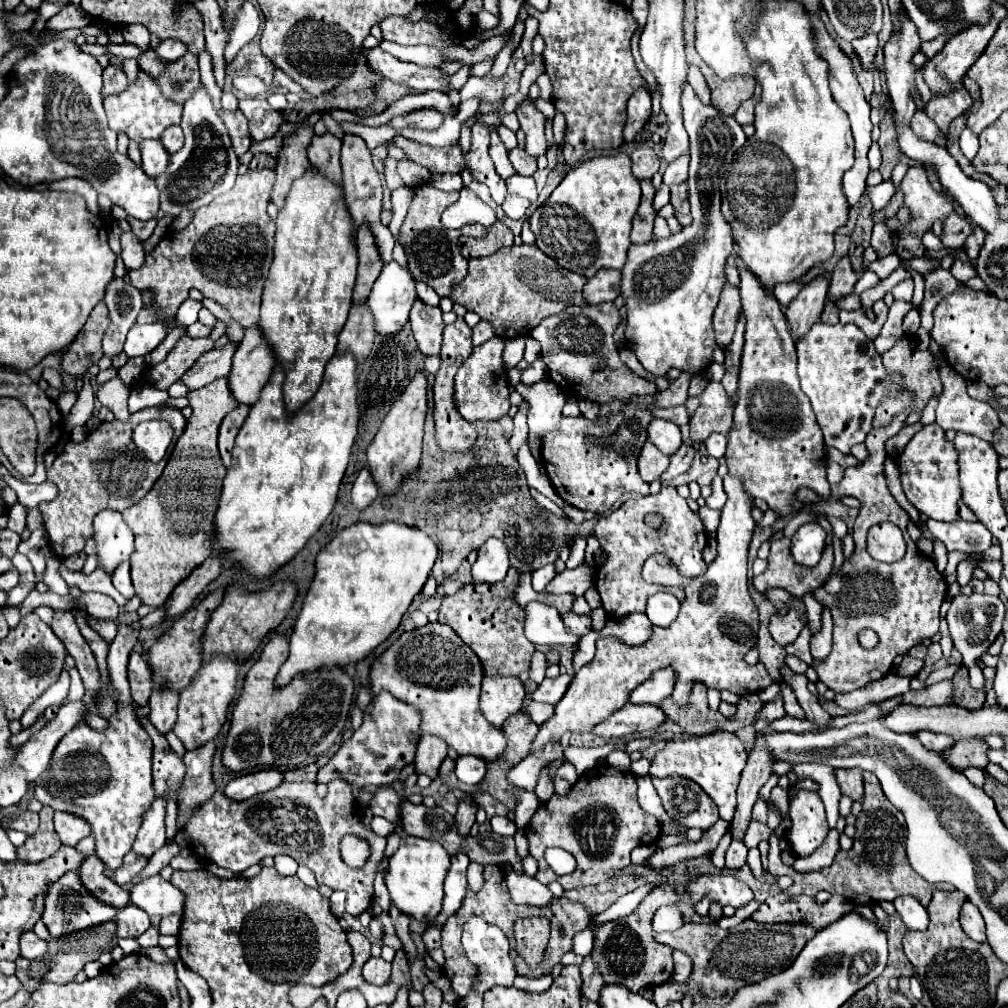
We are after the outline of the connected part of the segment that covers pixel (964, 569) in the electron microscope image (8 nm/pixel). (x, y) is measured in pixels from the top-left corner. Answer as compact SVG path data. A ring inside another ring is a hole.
M968 559L958 565L958 585L968 585L972 579L972 571L976 569L976 561Z

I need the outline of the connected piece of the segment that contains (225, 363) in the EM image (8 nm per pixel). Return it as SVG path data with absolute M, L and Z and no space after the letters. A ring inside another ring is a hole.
M224 345L222 349L212 349L208 353L204 353L192 367L192 371L184 373L184 379L180 379L180 383L184 383L190 391L206 387L208 383L212 383L218 377L226 377L230 373L230 365L232 365L232 355L234 355L234 345Z

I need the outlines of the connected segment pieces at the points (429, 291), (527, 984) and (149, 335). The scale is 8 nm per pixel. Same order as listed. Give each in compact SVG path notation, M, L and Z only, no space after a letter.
M416 283L416 291L418 291L418 297L428 303L428 305L438 305L440 303L440 297L436 295L436 291L432 287L428 287L426 283Z
M544 975L540 979L528 979L528 977L516 977L514 979L514 987L526 991L526 993L544 993L550 989L552 985L552 975Z
M164 323L134 325L132 331L128 331L128 339L126 339L126 345L124 345L124 353L128 357L148 355L156 345L162 343L162 339L164 339L166 333L168 333L168 327Z

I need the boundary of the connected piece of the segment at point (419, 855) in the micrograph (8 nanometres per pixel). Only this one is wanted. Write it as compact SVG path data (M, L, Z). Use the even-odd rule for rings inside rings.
M406 835L400 841L400 849L390 857L386 887L390 891L392 903L410 917L430 923L442 909L444 899L444 879L450 869L450 855L440 847L440 843L430 839L420 839Z

